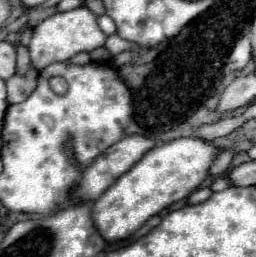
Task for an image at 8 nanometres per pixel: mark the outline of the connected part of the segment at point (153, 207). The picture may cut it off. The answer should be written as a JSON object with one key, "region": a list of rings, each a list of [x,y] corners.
{"region":[[[176,138],[164,142],[144,154],[126,174],[122,174],[94,204],[92,218],[104,240],[122,240],[134,234],[150,216],[162,212],[170,204],[186,198],[196,188],[200,188],[206,178],[214,158],[220,150],[200,138]]]}

